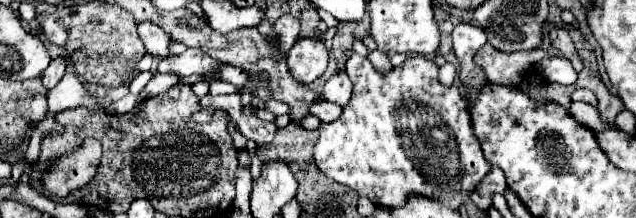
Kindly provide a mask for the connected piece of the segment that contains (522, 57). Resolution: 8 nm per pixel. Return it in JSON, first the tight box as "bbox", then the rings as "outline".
{"bbox":[477,44,551,88],"outline":[[[485,44],[477,52],[477,64],[481,64],[487,72],[487,80],[491,84],[517,88],[519,80],[525,76],[525,68],[533,62],[541,62],[543,58],[549,58],[551,52],[547,50],[533,50],[533,52],[501,52],[493,48],[491,44]]]}

